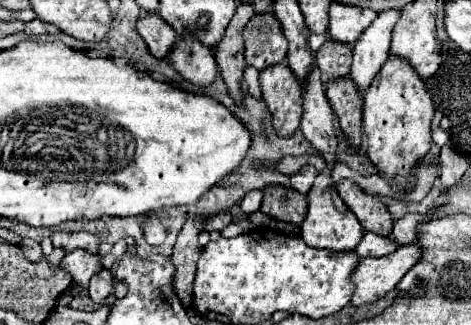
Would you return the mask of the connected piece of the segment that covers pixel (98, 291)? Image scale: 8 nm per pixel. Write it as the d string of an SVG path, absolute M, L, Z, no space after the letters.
M101 269L101 271L91 279L89 297L93 299L93 303L103 305L105 299L107 299L111 293L113 293L113 275L111 275L111 271Z

